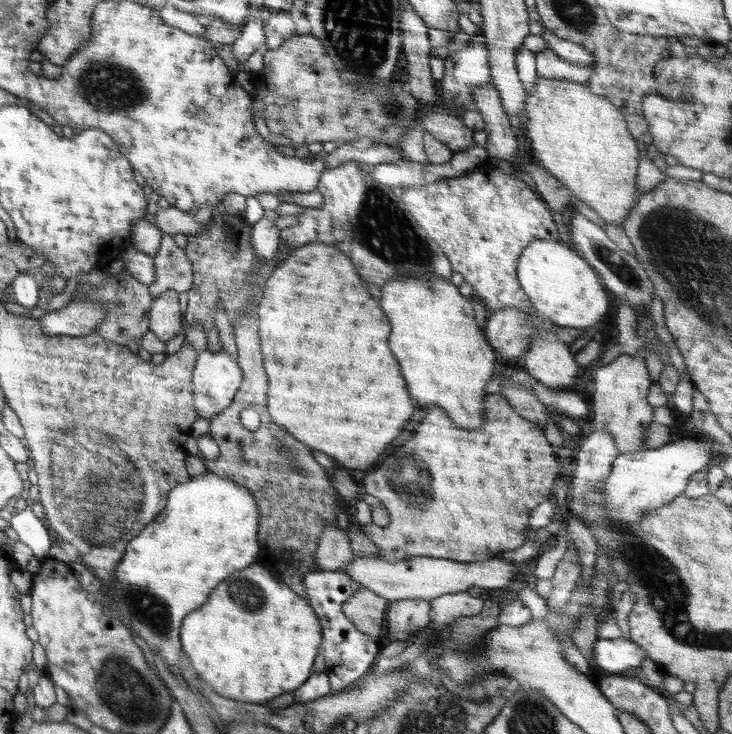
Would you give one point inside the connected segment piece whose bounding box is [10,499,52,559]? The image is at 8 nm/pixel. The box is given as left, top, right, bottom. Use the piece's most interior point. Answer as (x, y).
(31, 531)

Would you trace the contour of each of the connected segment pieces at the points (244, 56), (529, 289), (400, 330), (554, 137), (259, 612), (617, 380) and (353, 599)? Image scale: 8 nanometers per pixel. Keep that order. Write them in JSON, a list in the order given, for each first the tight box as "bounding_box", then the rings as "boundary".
[{"bounding_box":[231,8,267,64],"boundary":[[[263,8],[263,12],[260,12],[258,16],[250,16],[242,27],[240,38],[231,44],[233,55],[238,64],[248,60],[255,50],[265,49],[266,33],[264,32],[264,25],[267,17],[266,14],[266,10]]]},{"bounding_box":[516,241,608,329],"boundary":[[[560,241],[530,242],[518,259],[516,274],[534,310],[558,327],[586,329],[608,316],[608,294],[600,275]]]},{"bounding_box":[380,274,496,428],"boundary":[[[433,274],[427,276],[406,276],[406,280],[387,282],[382,288],[380,306],[386,312],[392,334],[390,334],[390,350],[400,362],[400,370],[404,380],[408,382],[408,392],[424,406],[440,406],[446,410],[448,418],[456,426],[462,428],[478,428],[484,422],[484,389],[492,378],[496,356],[495,350],[489,345],[485,333],[477,325],[475,312],[470,298],[460,294],[458,287],[445,278]]]},{"bounding_box":[522,77,640,226],"boundary":[[[537,77],[535,82],[535,89],[531,92],[526,90],[525,100],[525,114],[528,116],[528,121],[522,126],[527,130],[526,136],[531,142],[531,150],[533,157],[541,166],[546,168],[554,178],[562,182],[566,188],[572,190],[575,194],[575,198],[578,198],[587,204],[608,224],[618,224],[622,226],[623,222],[628,218],[629,212],[633,209],[633,206],[637,203],[640,198],[640,192],[636,189],[636,174],[638,170],[638,162],[640,159],[640,147],[634,140],[634,137],[630,134],[625,121],[625,116],[616,108],[605,96],[598,96],[593,92],[589,91],[587,83],[572,82],[572,81],[556,81],[543,79]]]},{"bounding_box":[179,562,322,704],"boundary":[[[255,562],[222,580],[222,584],[218,584],[218,588],[208,596],[206,604],[185,616],[179,634],[181,647],[199,679],[208,682],[220,696],[256,704],[266,704],[270,698],[302,686],[313,673],[312,666],[322,638],[322,625],[308,600],[300,598],[286,584],[276,580],[269,570]]]},{"bounding_box":[591,351,654,454],"boundary":[[[639,351],[633,356],[620,355],[594,372],[594,385],[591,389],[594,394],[594,427],[596,431],[606,429],[608,433],[612,433],[615,447],[620,454],[636,452],[646,442],[646,432],[652,423],[654,412],[654,408],[646,401],[652,385],[649,373],[647,362]]]},{"bounding_box":[342,586,390,641],"boundary":[[[362,586],[342,605],[346,618],[364,634],[378,641],[390,601]]]}]

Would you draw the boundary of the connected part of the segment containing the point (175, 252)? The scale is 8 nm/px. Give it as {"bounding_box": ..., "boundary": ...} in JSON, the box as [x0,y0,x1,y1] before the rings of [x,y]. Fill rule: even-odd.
{"bounding_box":[148,234,193,300],"boundary":[[[164,234],[157,255],[154,282],[148,287],[152,300],[166,290],[188,292],[193,285],[193,270],[190,259],[174,242],[173,235]]]}

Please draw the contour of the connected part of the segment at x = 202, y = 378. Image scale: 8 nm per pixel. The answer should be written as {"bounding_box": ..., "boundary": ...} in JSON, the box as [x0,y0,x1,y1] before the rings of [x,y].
{"bounding_box":[192,349,244,421],"boundary":[[[206,349],[200,353],[194,366],[194,372],[192,372],[192,395],[194,395],[197,415],[210,421],[230,404],[233,404],[234,396],[242,384],[242,379],[244,379],[244,375],[238,365],[238,358],[234,359],[229,352],[225,350],[212,352]]]}

